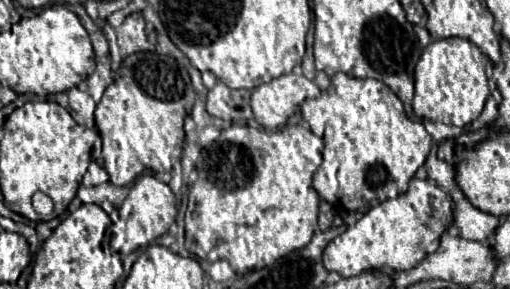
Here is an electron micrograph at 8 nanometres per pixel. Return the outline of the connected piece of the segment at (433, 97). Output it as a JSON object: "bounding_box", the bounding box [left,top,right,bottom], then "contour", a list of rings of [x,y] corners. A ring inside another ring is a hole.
{"bounding_box":[414,38,490,128],"contour":[[[446,38],[430,42],[414,70],[414,114],[430,122],[444,122],[460,128],[470,124],[472,120],[476,120],[476,116],[480,116],[484,102],[490,94],[484,68],[486,56],[464,38]]]}

